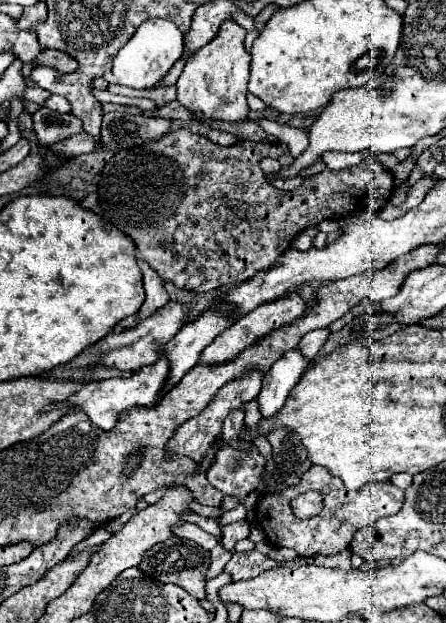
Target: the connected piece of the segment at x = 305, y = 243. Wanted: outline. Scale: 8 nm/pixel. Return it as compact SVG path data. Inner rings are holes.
M312 225L312 227L308 227L308 229L304 229L294 241L292 241L292 247L294 249L298 249L298 251L306 251L306 249L312 249L314 245L312 245L312 241L314 241L314 237L318 235L318 225Z

